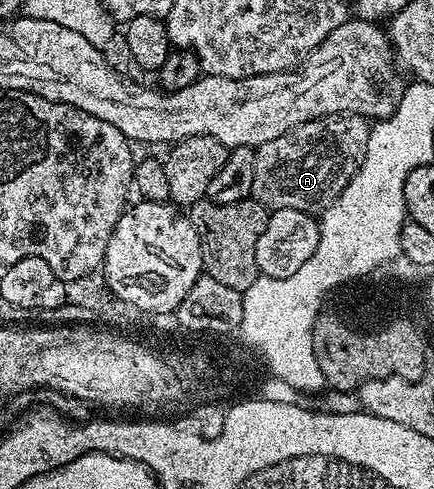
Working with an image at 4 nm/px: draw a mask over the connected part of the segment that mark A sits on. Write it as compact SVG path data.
M337 112L319 120L295 124L292 130L264 142L254 149L256 171L254 171L251 197L260 201L268 210L300 210L311 214L321 213L352 182L352 178L364 166L364 154L368 154L368 138L371 121L360 114Z

